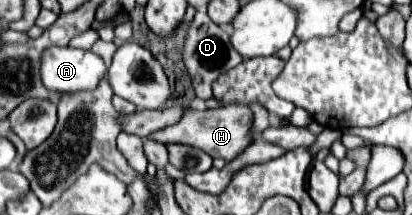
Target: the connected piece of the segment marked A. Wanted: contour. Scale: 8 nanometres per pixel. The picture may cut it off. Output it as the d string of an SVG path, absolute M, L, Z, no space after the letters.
M71 46L49 48L43 52L41 78L47 90L73 94L95 90L107 78L107 66L101 56Z

